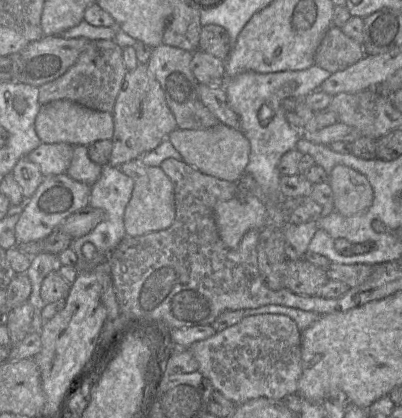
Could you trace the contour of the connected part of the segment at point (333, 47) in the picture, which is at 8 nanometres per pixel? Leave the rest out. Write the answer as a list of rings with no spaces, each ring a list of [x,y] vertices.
[[[331,26],[315,54],[315,64],[331,74],[342,71],[365,56],[363,45]]]

